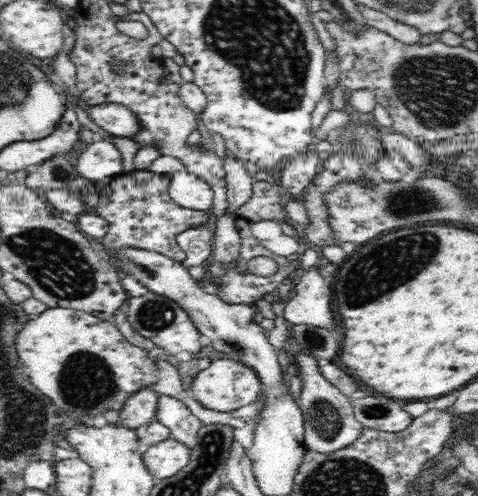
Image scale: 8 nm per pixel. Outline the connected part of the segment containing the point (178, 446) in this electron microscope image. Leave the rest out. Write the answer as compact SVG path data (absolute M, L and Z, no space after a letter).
M172 436L150 445L142 454L152 476L157 476L159 479L174 476L189 463L190 457L191 448Z

